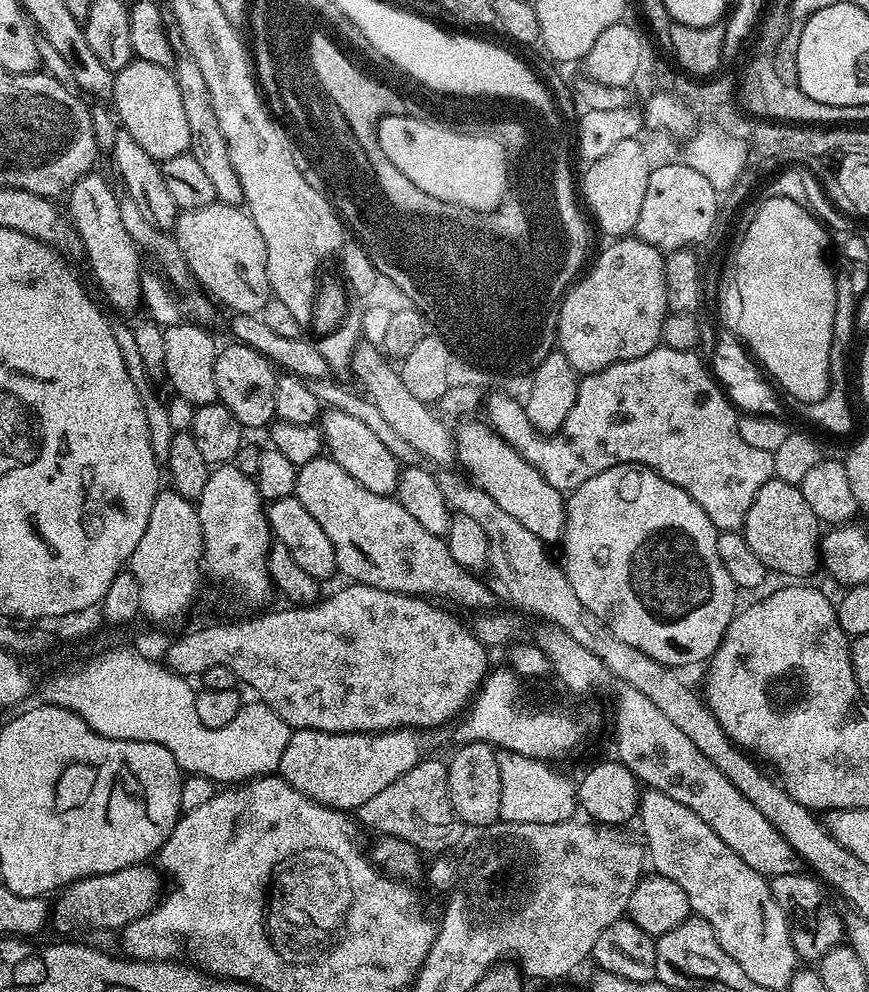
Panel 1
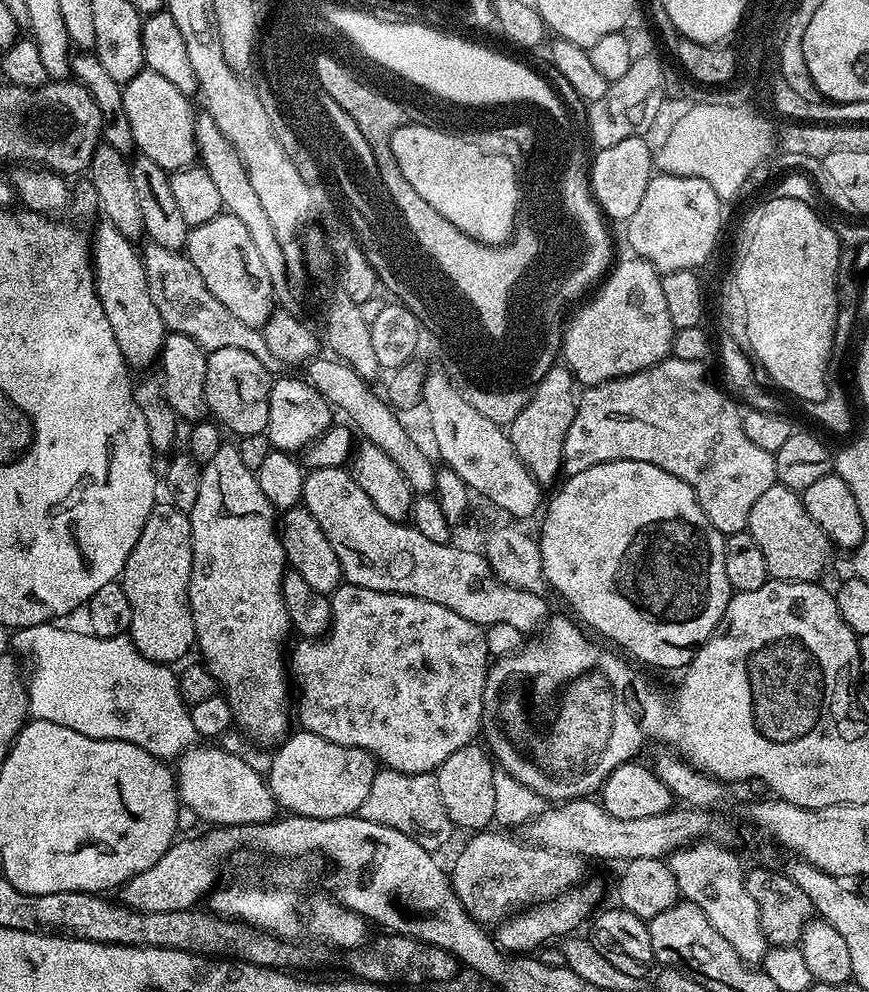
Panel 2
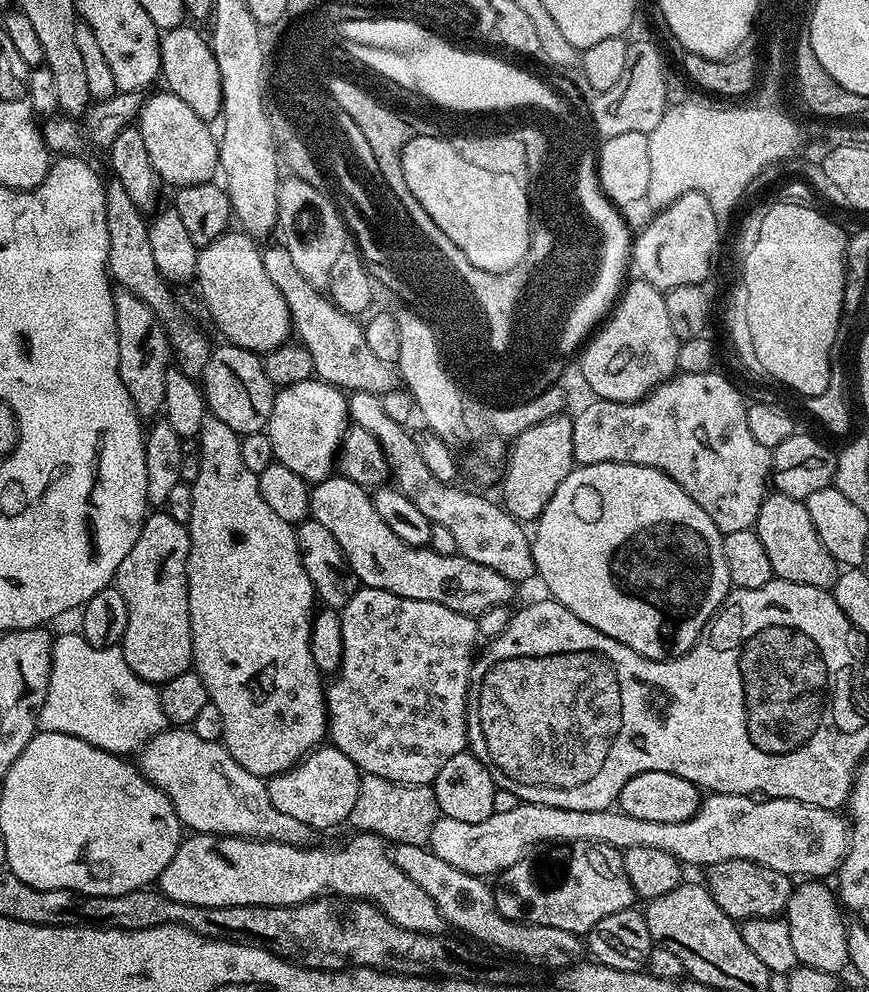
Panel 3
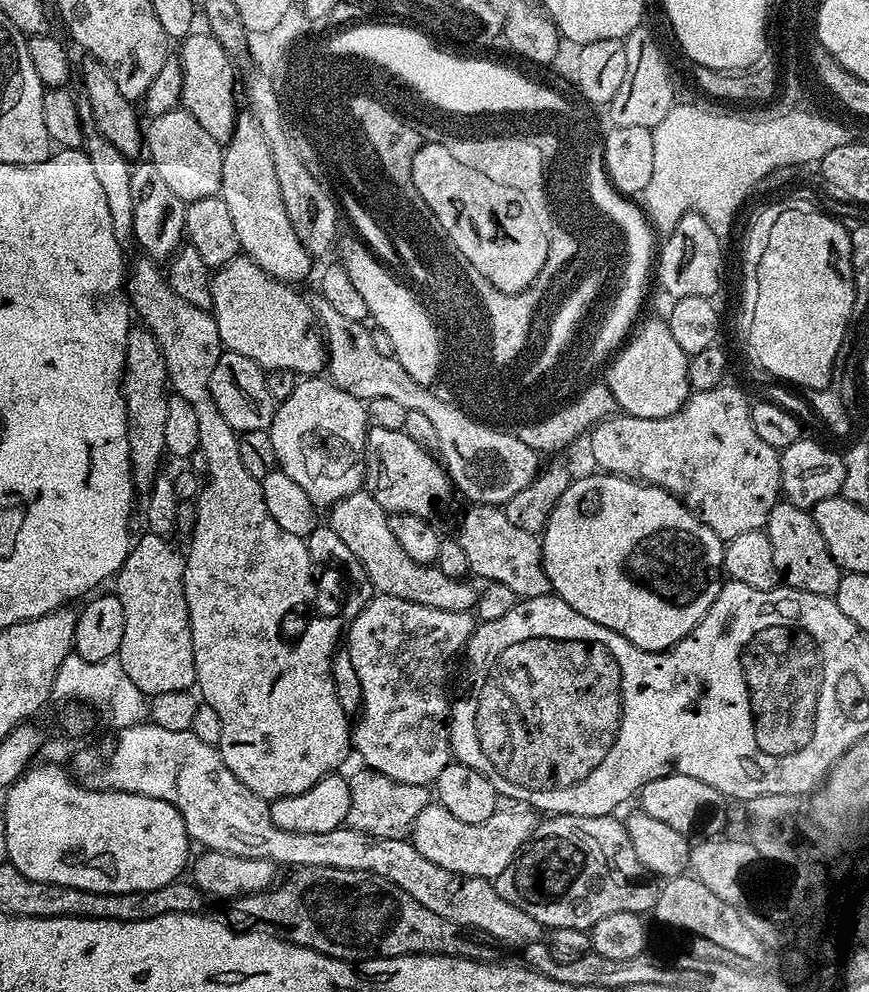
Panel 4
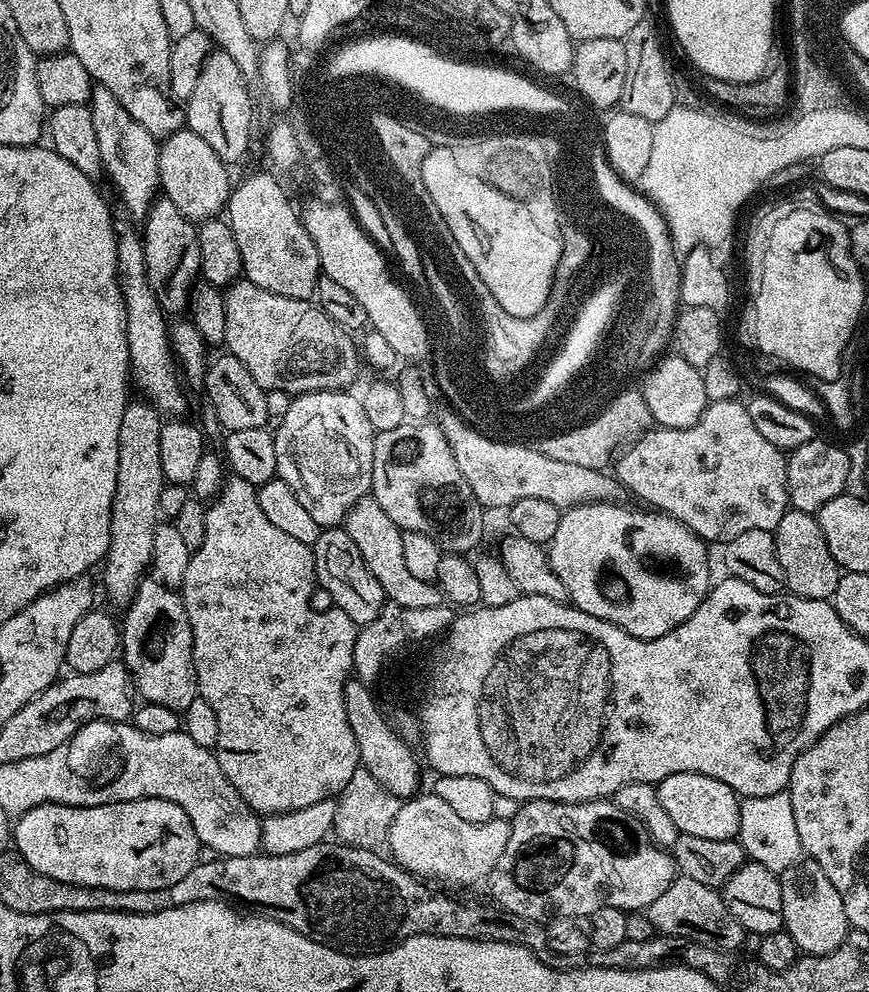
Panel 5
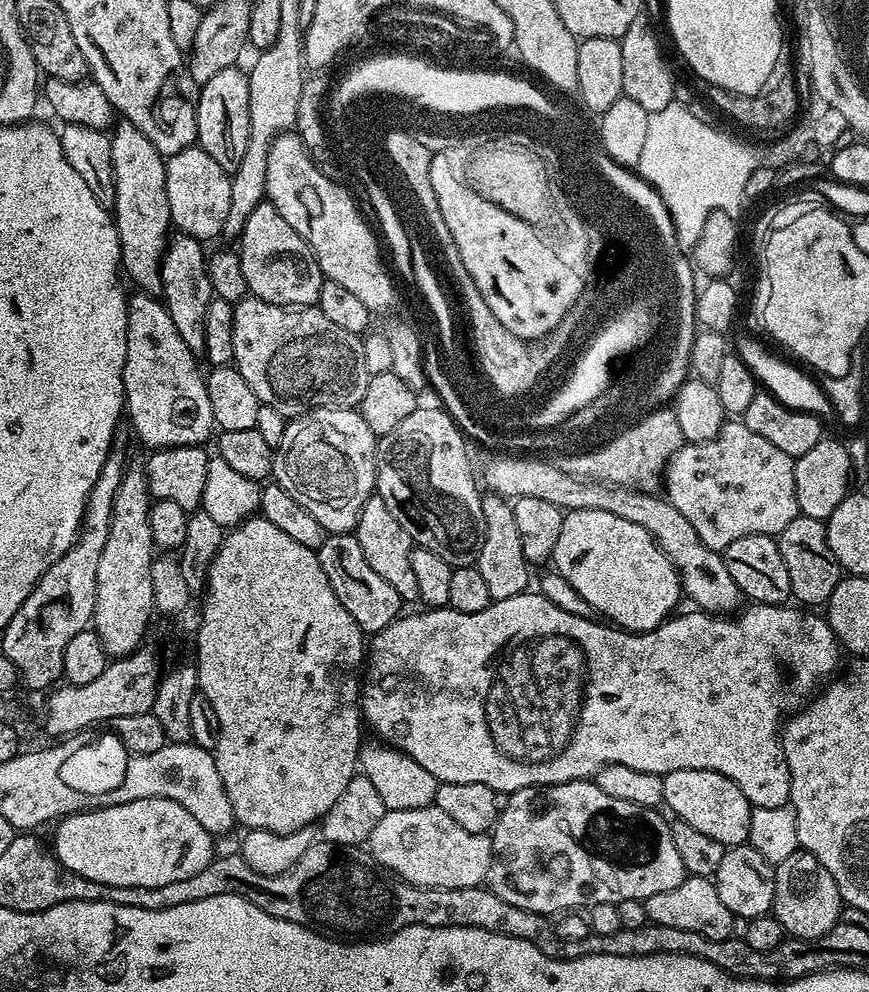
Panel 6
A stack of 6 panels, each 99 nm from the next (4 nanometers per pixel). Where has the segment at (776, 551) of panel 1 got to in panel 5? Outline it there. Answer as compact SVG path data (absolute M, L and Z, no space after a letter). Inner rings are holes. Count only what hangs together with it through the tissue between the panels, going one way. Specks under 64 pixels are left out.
M789 507L782 514L782 522L778 522L774 535L785 589L793 596L831 601L834 590L838 590L842 570L834 562L830 546L826 546L826 537L822 535L822 526L815 515Z

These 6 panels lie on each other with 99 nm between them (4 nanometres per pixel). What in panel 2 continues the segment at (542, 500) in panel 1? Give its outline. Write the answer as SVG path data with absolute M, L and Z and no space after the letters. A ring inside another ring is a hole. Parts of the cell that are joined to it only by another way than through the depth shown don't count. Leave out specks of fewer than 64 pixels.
M436 372L424 377L423 407L428 407L428 420L432 423L432 440L436 443L436 452L443 463L462 482L468 484L473 493L485 496L496 508L517 516L523 522L527 516L541 511L540 492L542 486L530 474L530 470L518 458L503 427L483 417L467 402L463 392L451 379Z

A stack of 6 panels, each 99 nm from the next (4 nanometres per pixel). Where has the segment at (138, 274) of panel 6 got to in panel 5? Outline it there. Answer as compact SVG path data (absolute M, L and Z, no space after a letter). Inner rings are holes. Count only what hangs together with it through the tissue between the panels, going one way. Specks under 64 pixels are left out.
M102 84L93 87L90 107L94 118L94 130L98 133L98 151L102 154L105 173L109 177L112 175L112 184L124 203L123 211L133 221L143 221L161 191L158 166L160 144L157 137L152 136L150 130L142 126L142 122L134 122L126 106L122 106L122 102L114 98L114 93L106 90L106 86Z

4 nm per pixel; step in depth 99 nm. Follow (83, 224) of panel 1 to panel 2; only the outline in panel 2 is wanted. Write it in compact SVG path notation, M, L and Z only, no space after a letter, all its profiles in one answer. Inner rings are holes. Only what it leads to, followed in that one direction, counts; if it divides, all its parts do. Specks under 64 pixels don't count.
M100 222L96 233L90 236L96 293L102 302L102 310L106 310L114 338L118 338L118 350L122 350L122 358L132 370L148 368L152 363L153 367L159 361L166 335L162 316L150 296L144 259L135 248L133 241L126 239L120 230L114 230L114 226L107 222Z

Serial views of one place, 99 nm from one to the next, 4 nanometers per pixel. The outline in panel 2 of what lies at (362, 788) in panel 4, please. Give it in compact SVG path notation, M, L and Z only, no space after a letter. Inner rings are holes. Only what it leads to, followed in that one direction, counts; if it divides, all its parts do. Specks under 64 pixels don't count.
M381 767L358 815L366 818L366 822L379 822L381 826L390 826L390 830L402 830L402 834L414 838L418 846L433 854L439 853L439 848L454 833L450 814L446 814L446 806L442 806L442 793L438 790L435 772L406 774L393 768Z

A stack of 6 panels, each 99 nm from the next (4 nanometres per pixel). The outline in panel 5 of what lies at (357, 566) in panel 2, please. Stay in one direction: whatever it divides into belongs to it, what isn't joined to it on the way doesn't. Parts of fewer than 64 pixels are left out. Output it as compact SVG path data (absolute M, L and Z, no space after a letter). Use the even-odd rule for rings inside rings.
M371 494L361 498L348 511L348 517L343 522L343 530L350 534L354 546L362 553L366 566L370 566L370 574L378 578L378 586L382 586L385 597L398 606L411 606L414 610L439 608L442 604L442 593L435 583L427 584L422 578L414 578L406 567L406 557L402 554L402 532L386 515L386 510L378 506Z

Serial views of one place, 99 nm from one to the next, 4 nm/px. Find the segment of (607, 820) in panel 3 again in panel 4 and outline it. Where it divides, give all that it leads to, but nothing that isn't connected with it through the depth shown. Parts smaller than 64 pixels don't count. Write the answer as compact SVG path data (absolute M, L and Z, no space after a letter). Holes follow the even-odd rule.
M430 802L413 822L410 842L418 854L422 854L422 858L430 858L430 862L434 862L434 866L442 866L442 870L492 880L506 870L508 863L530 838L537 823L537 813L532 810L496 811L486 818L486 822L461 822L439 802Z

